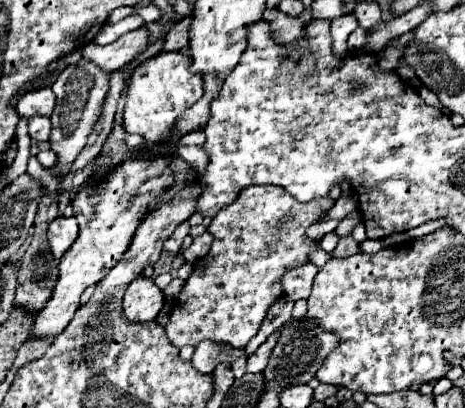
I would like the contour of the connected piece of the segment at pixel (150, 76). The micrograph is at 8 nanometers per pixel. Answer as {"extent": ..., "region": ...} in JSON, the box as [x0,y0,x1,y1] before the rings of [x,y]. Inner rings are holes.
{"extent":[124,52,202,144],"region":[[[160,52],[136,66],[130,76],[124,106],[124,128],[130,134],[140,134],[148,144],[166,142],[174,134],[178,116],[184,114],[192,104],[196,104],[202,94],[202,76],[190,70],[190,58],[182,52]]]}

